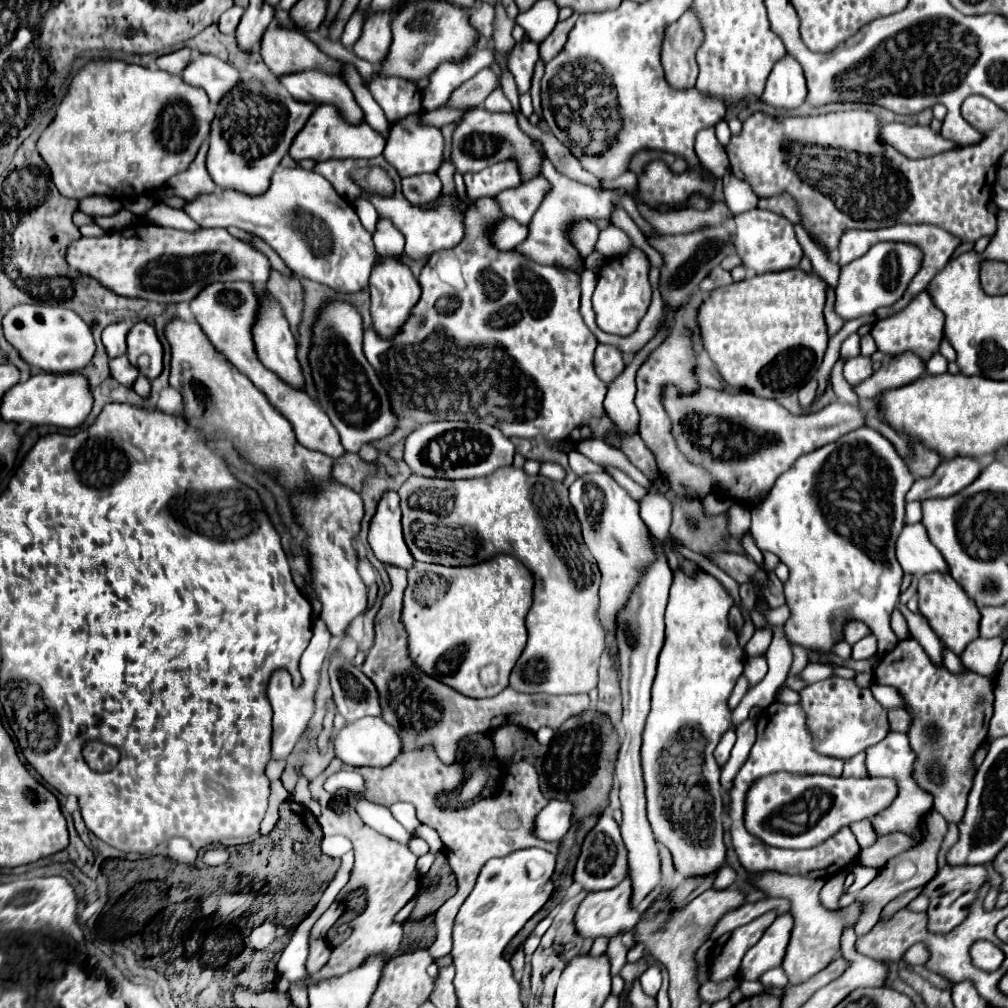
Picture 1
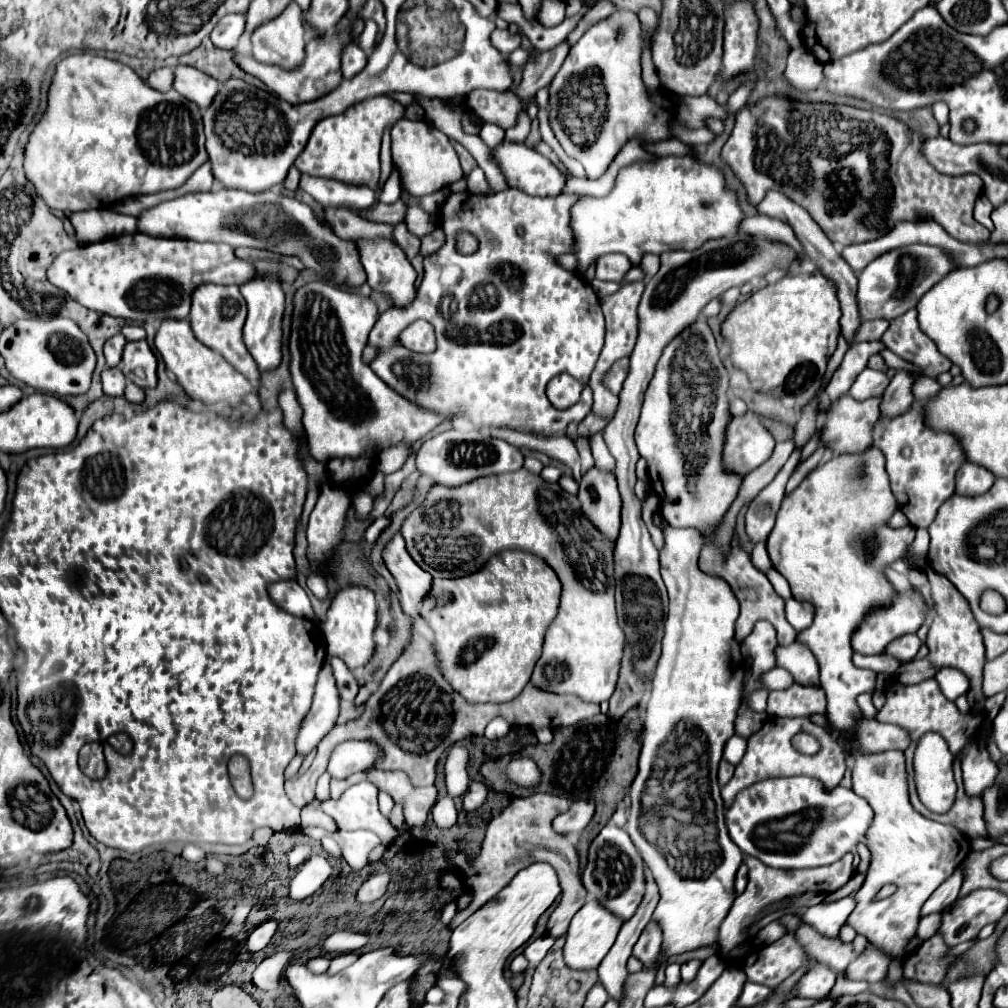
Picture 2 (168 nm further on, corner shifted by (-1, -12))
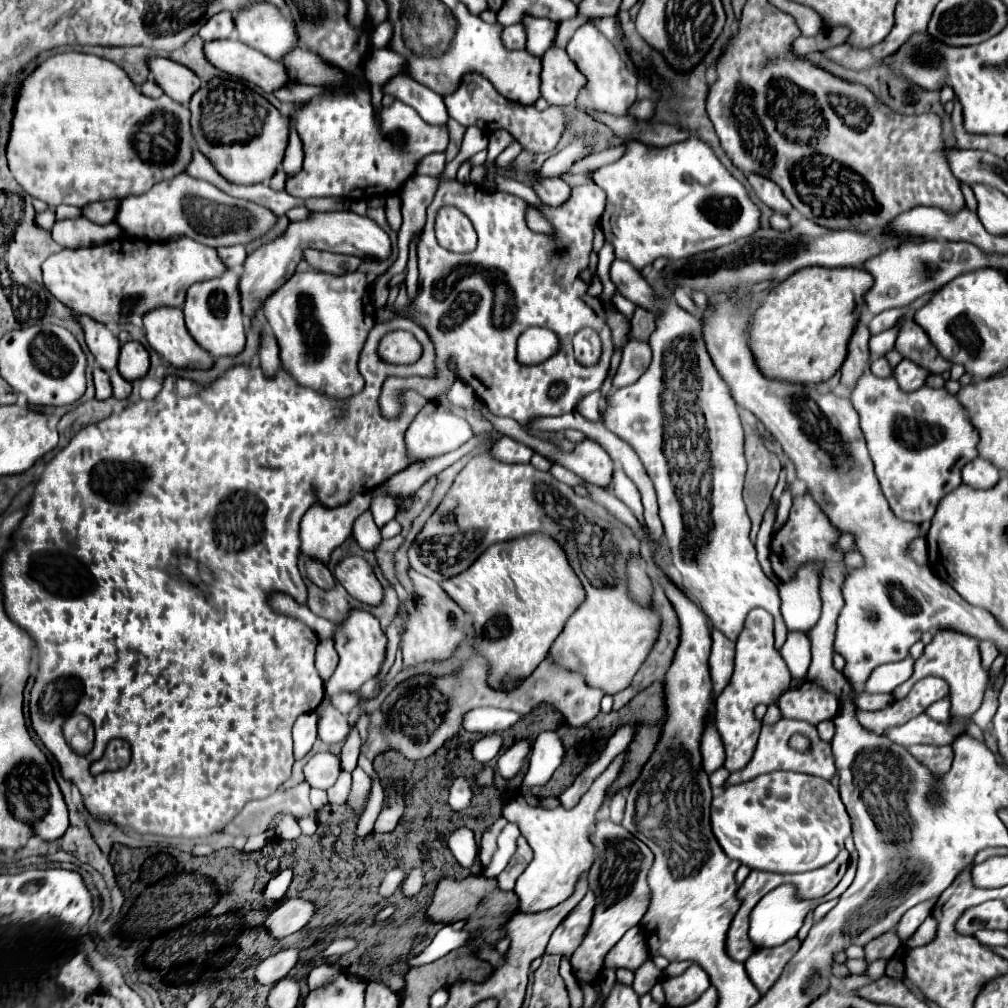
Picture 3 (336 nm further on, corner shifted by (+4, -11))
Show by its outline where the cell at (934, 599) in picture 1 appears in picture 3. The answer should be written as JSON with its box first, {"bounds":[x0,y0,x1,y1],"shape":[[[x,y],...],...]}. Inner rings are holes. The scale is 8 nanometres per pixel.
{"bounds":[892,630,988,718],"shape":[[[940,630],[932,638],[932,642],[924,648],[924,654],[916,660],[914,674],[904,684],[900,684],[892,692],[892,696],[896,700],[902,700],[902,696],[906,696],[910,692],[910,688],[926,676],[938,676],[948,682],[948,686],[950,686],[950,716],[952,718],[970,718],[982,706],[982,698],[984,698],[986,686],[988,686],[988,672],[980,664],[980,652],[978,652],[976,638],[970,638],[960,632]]]}

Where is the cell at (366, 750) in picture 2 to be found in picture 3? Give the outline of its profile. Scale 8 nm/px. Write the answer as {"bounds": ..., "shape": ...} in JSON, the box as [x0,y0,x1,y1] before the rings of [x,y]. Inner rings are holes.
{"bounds":[304,752,340,790],"shape":[[[318,752],[304,766],[304,780],[310,784],[310,788],[326,790],[336,782],[338,774],[340,762],[338,756],[332,752]]]}

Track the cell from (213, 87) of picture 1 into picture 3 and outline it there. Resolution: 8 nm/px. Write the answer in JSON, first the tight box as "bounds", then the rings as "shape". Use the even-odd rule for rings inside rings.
{"bounds":[146,56,200,104],"shape":[[[148,56],[146,66],[154,78],[154,82],[164,90],[166,96],[180,104],[188,104],[192,94],[200,88],[200,78],[182,64],[176,64],[168,58]]]}

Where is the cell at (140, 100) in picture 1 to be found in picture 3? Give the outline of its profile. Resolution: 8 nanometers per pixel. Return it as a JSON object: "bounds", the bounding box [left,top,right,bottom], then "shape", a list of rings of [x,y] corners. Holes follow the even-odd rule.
{"bounds":[6,52,192,208],"shape":[[[64,52],[44,60],[20,82],[6,158],[12,176],[32,198],[48,206],[70,204],[82,208],[100,200],[120,200],[130,194],[144,194],[156,182],[184,172],[192,158],[190,138],[188,108],[182,108],[168,96],[156,100],[146,98],[136,90],[128,74],[106,58]]]}

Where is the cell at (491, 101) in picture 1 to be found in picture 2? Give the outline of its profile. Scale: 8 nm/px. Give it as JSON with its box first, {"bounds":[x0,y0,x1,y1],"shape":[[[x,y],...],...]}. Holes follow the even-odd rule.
{"bounds":[479,123,505,147],"shape":[[[483,123],[481,131],[479,131],[479,137],[489,145],[489,147],[495,147],[497,143],[503,141],[505,137],[505,129],[495,125],[495,123]]]}

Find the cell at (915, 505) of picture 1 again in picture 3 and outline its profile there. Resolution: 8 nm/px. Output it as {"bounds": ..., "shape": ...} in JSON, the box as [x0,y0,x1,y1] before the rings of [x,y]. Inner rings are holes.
{"bounds":[852,372,978,522],"shape":[[[866,372],[854,392],[852,392],[852,406],[860,414],[860,426],[866,436],[868,452],[874,460],[874,470],[878,476],[878,482],[882,486],[882,492],[892,508],[892,512],[906,522],[930,522],[936,504],[954,488],[962,484],[960,470],[964,464],[972,462],[978,456],[978,430],[972,424],[966,408],[952,396],[950,392],[934,390],[930,386],[922,386],[916,392],[902,392],[894,378],[876,378],[872,372]]]}

